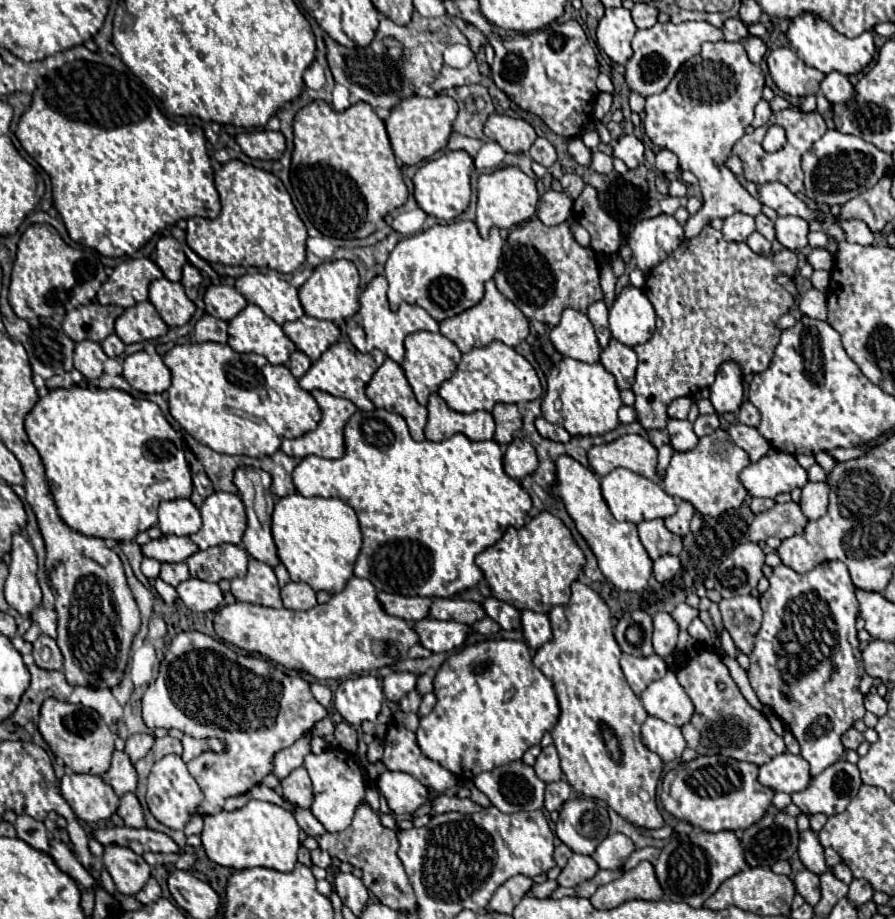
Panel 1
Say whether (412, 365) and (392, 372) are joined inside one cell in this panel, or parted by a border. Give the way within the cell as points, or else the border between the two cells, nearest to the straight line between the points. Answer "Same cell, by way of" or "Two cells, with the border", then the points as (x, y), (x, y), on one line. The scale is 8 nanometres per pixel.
Two cells, with the border (400, 364), (418, 403), (426, 406)

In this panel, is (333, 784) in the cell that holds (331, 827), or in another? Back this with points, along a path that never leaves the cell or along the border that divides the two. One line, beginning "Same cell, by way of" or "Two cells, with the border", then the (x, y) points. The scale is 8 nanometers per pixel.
Same cell, by way of (340, 793)

